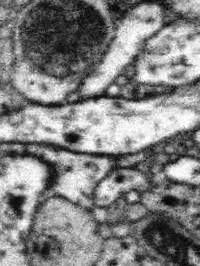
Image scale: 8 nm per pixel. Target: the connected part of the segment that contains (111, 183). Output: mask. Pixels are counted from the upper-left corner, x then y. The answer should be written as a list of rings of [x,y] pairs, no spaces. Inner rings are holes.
[[[117,167],[96,186],[94,199],[96,206],[108,207],[129,190],[144,193],[151,191],[154,186],[147,172],[140,172],[136,168]]]

